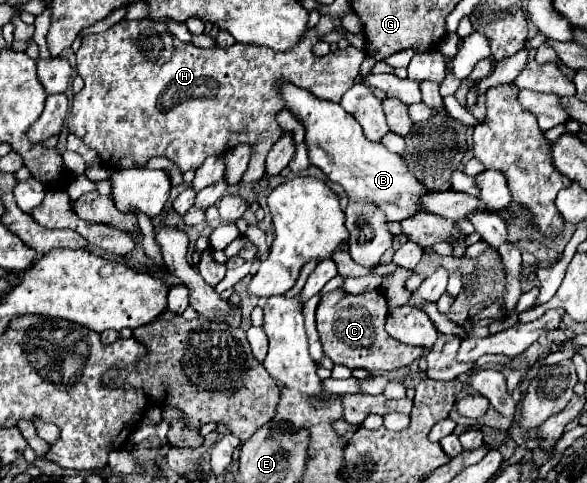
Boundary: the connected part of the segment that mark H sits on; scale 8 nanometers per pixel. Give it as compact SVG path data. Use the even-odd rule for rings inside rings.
M148 18L120 20L106 32L82 38L82 44L76 52L76 72L84 78L84 88L72 100L68 130L82 138L86 146L96 150L104 166L110 170L146 168L150 158L164 156L172 160L184 174L188 170L196 170L212 154L224 154L238 144L248 144L252 148L252 156L241 181L256 182L264 174L264 158L268 150L280 136L286 134L276 122L276 114L288 108L280 94L280 84L290 82L312 92L316 98L330 102L340 102L344 92L354 84L366 56L362 50L346 46L322 58L312 54L312 44L326 32L334 30L338 24L340 22L332 18L320 18L320 24L308 30L294 48L274 52L264 46L240 44L204 50L196 48L194 44L180 42L162 22L152 22Z

